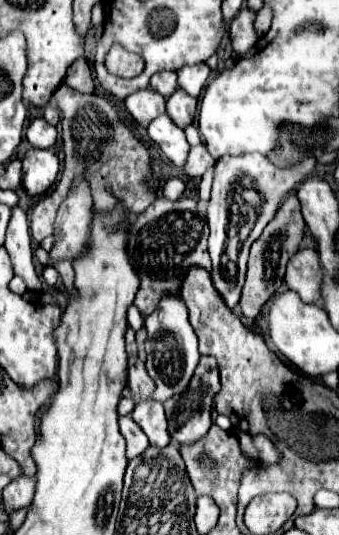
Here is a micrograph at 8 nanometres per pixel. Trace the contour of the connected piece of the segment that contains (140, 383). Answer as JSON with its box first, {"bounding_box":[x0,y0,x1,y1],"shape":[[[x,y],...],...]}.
{"bounding_box":[127,328,155,402],"shape":[[[129,328],[127,334],[127,354],[129,354],[129,390],[131,394],[141,402],[149,400],[149,396],[155,390],[155,382],[145,370],[145,364],[137,356],[137,342],[135,342],[135,332]]]}

